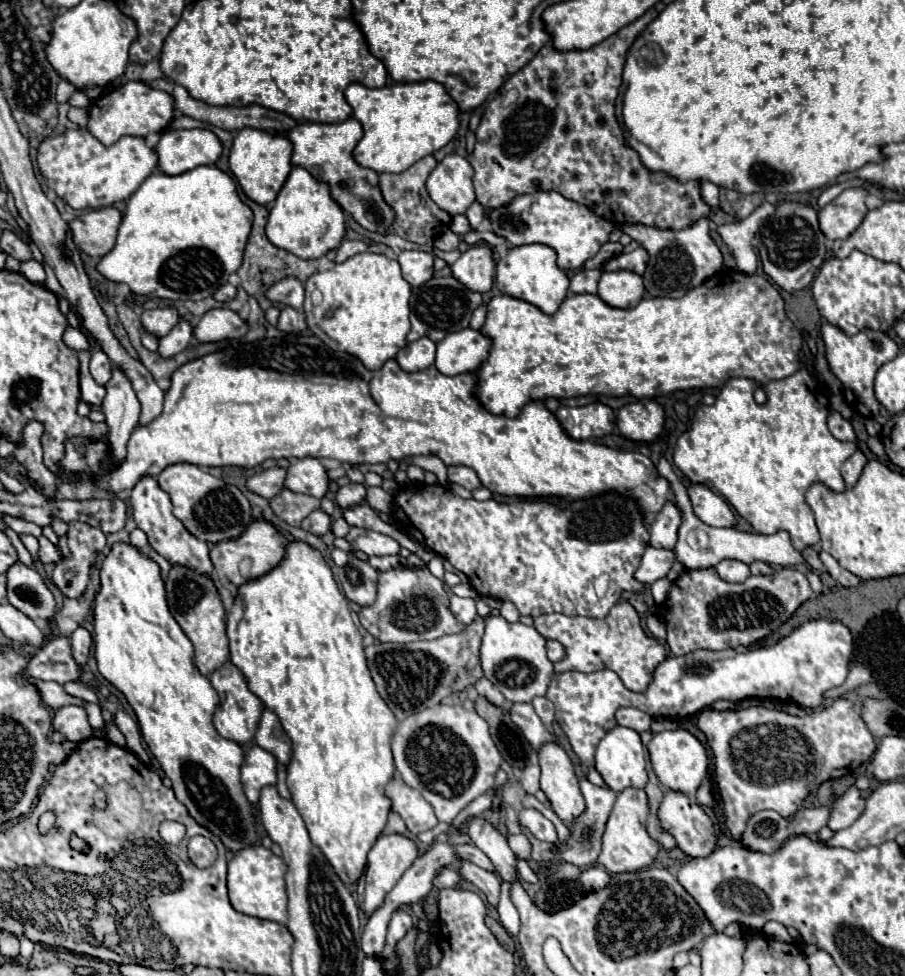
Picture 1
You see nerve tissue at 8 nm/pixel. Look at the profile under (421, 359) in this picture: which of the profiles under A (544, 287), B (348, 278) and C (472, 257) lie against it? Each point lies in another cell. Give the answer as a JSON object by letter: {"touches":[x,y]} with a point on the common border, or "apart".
{"A":"apart","B":{"touches":[400,350]},"C":"apart"}

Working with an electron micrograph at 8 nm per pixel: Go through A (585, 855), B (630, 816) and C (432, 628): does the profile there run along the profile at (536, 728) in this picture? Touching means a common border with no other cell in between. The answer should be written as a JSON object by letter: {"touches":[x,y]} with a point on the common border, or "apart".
{"A":"apart","B":"apart","C":"apart"}

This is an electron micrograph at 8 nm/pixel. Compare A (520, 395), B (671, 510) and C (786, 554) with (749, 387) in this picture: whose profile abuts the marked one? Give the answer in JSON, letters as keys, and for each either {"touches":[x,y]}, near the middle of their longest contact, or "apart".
{"A":{"touches":[767,381]},"B":"apart","C":{"touches":[781,531]}}

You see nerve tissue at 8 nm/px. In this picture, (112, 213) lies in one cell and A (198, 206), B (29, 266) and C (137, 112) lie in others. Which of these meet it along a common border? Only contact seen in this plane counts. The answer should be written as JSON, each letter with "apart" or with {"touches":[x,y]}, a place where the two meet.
{"A":{"touches":[116,238]},"B":"apart","C":"apart"}

